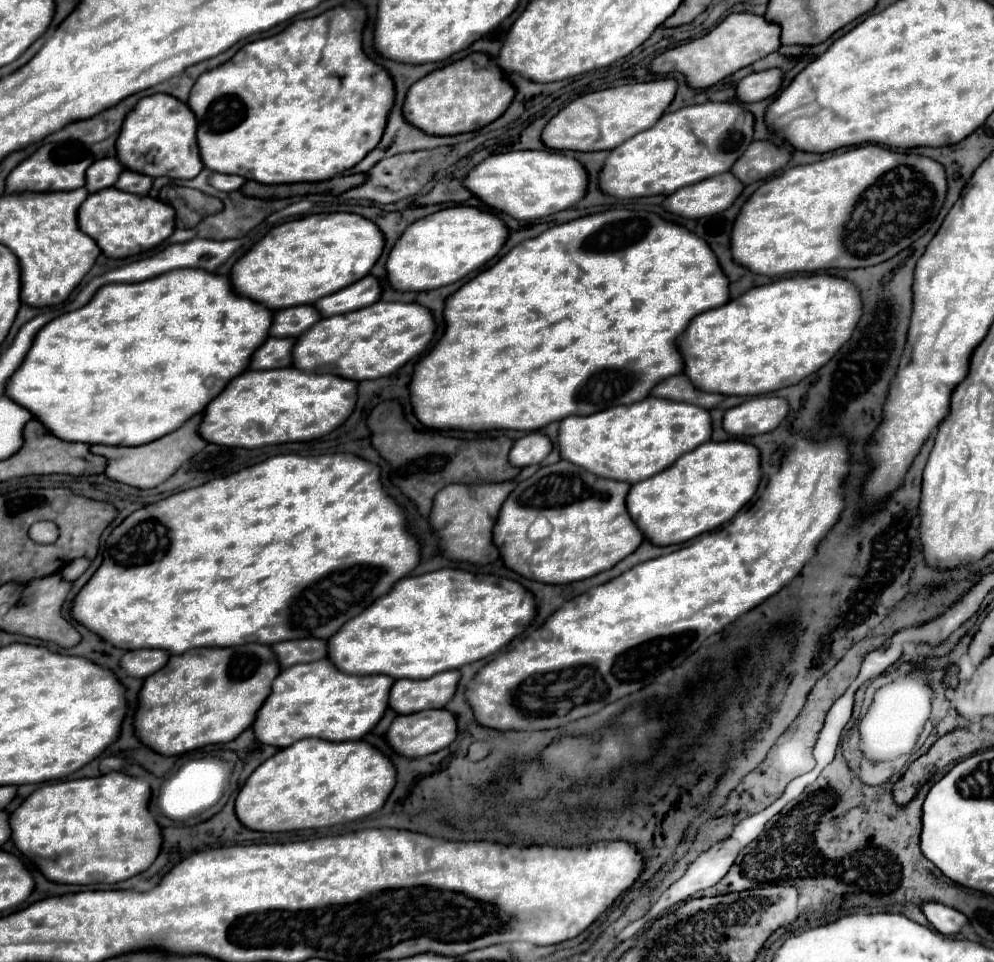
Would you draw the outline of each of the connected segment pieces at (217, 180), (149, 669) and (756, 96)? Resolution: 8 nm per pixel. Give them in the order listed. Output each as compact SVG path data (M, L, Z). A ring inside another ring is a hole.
M213 173L209 177L209 185L219 189L219 191L235 191L239 189L241 185L245 183L243 177L233 177L233 175L219 175L219 173Z
M135 649L127 651L121 657L121 667L131 677L149 677L153 671L159 671L169 661L169 651L163 649Z
M767 69L767 71L761 71L761 73L747 75L737 85L737 97L743 103L767 99L773 93L777 93L777 89L781 87L781 81L783 81L781 69Z

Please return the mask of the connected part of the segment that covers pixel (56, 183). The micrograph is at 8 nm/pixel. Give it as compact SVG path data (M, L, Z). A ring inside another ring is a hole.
M77 141L45 143L31 157L17 165L5 183L5 193L49 193L49 191L73 191L85 185L85 169L93 163L89 147Z

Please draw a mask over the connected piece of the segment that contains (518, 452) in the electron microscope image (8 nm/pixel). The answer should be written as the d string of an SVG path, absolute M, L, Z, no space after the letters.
M529 433L513 445L513 449L509 453L509 461L511 461L511 465L517 465L517 467L541 463L551 453L551 449L553 449L553 443L547 435Z

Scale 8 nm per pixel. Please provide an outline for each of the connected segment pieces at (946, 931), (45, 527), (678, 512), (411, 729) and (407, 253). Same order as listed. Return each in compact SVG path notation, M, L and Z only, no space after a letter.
M923 903L921 909L941 935L953 937L953 935L961 933L965 925L969 925L969 919L963 913L947 907L947 905L941 905L941 903Z
M37 521L29 529L29 537L35 543L53 543L57 539L57 525L51 521Z
M707 441L695 451L681 455L665 471L639 481L627 495L631 519L653 545L689 541L727 523L751 501L761 483L759 449L745 441Z
M427 709L427 711L419 711L419 713L411 713L411 715L399 715L391 723L385 737L387 737L389 745L395 751L399 751L401 755L407 755L407 757L431 755L431 753L437 753L455 741L455 737L457 737L457 715L447 711L447 709Z
M455 205L427 215L401 235L387 259L389 283L397 291L427 291L463 279L491 261L509 237L507 225L491 211Z

